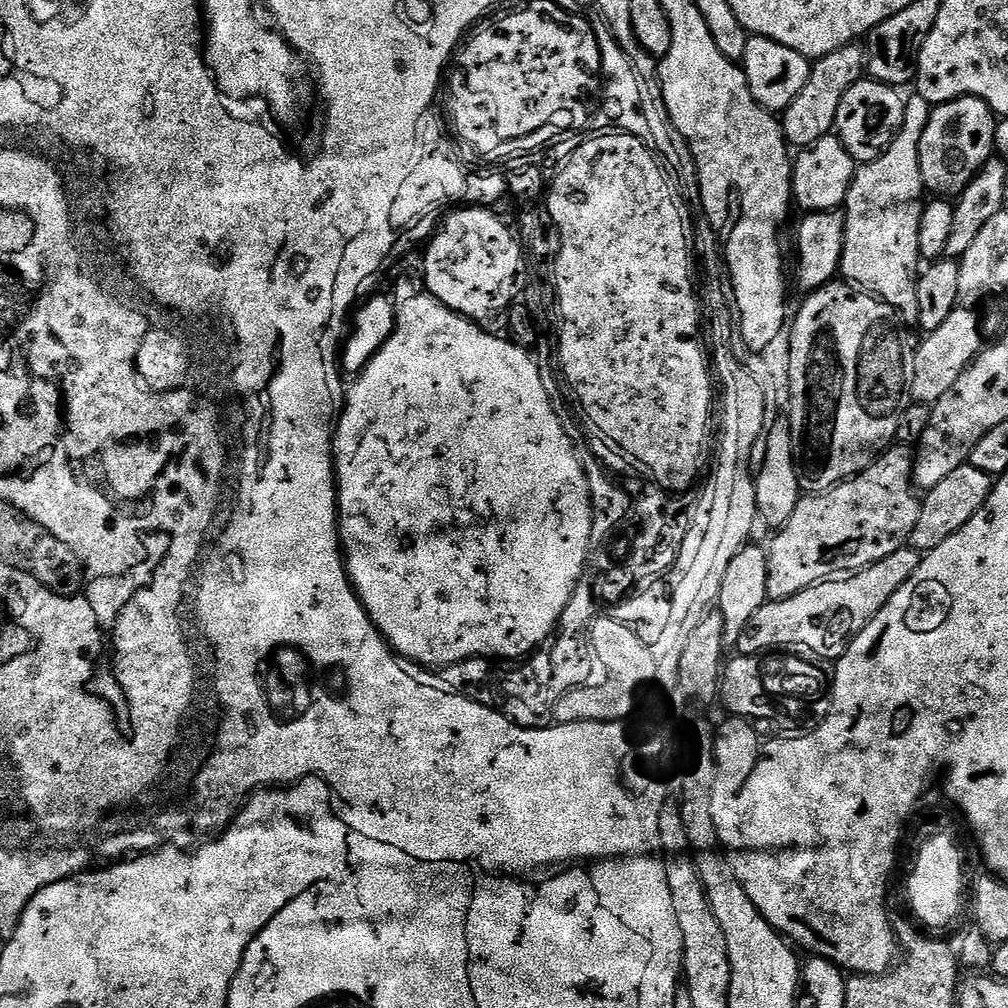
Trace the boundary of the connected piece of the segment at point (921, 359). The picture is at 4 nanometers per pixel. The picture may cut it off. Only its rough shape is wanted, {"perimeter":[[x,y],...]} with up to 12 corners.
{"perimeter":[[957,306],[914,352],[912,398],[934,405],[982,350]]}

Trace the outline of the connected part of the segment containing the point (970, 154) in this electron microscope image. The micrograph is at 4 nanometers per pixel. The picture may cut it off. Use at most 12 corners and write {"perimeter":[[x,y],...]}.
{"perimeter":[[982,98],[933,107],[920,143],[925,189],[956,198],[993,159]]}

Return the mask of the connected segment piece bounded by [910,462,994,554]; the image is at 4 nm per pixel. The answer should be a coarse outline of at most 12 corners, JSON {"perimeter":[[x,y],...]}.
{"perimeter":[[969,462],[927,489],[911,547],[921,554],[962,530],[993,477]]}

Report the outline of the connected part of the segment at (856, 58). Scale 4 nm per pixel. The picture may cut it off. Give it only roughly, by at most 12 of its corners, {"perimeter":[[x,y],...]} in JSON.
{"perimeter":[[859,43],[815,61],[782,113],[803,150],[833,135],[846,90],[866,76]]}

